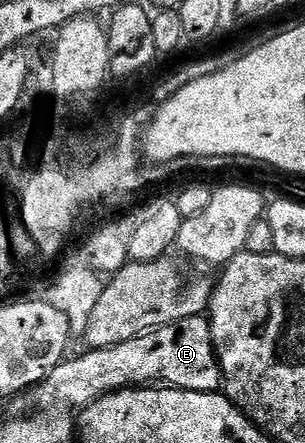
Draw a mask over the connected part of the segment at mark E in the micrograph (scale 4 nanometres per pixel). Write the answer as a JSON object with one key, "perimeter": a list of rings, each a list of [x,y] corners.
{"perimeter":[[[204,315],[175,321],[174,324],[164,325],[161,329],[152,329],[140,337],[130,339],[126,343],[118,343],[114,347],[89,348],[87,352],[81,357],[69,356],[61,361],[58,367],[54,367],[51,375],[39,386],[38,392],[42,400],[53,401],[56,405],[73,405],[73,410],[79,411],[106,393],[116,393],[129,387],[171,387],[199,393],[215,393],[222,385],[220,362],[216,359],[212,332],[207,316]]]}

